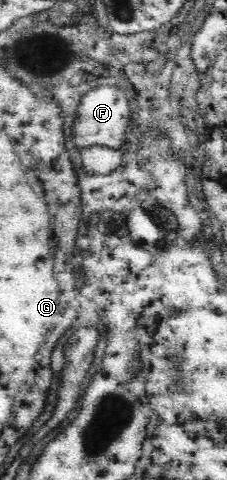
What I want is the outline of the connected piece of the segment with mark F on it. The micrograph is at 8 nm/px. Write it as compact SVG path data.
M100 86L92 88L80 102L78 116L74 122L74 132L72 138L76 146L74 150L79 150L89 146L108 146L116 150L122 150L122 140L126 134L126 126L130 122L130 102L124 96L124 92L116 86Z

